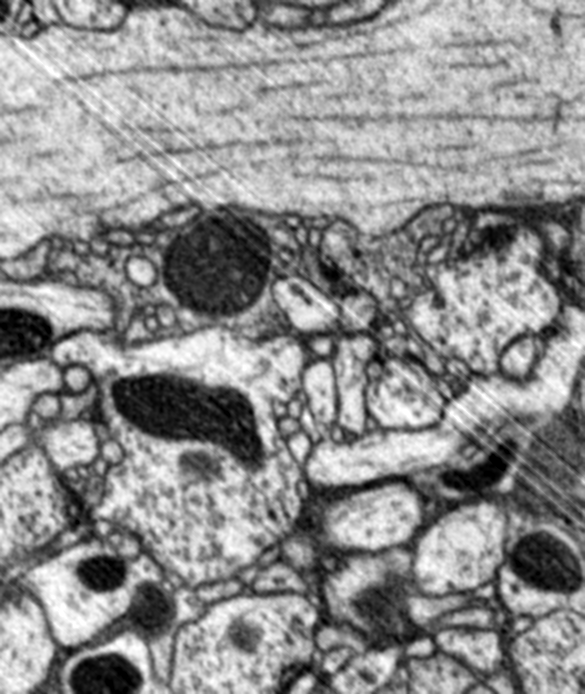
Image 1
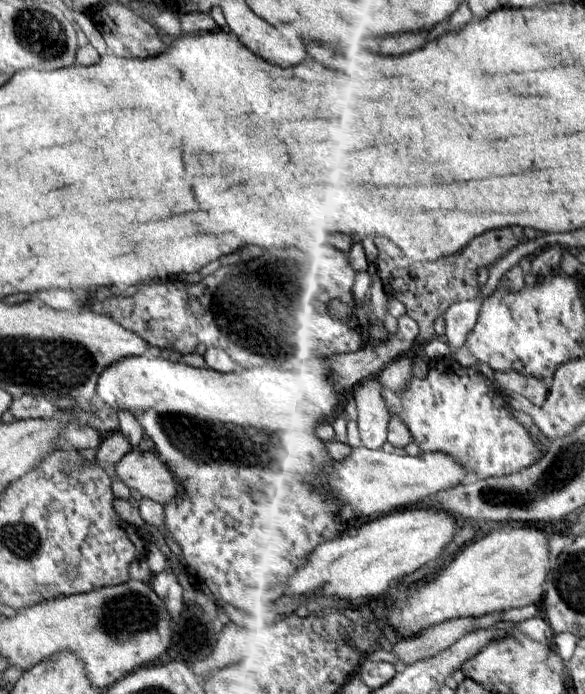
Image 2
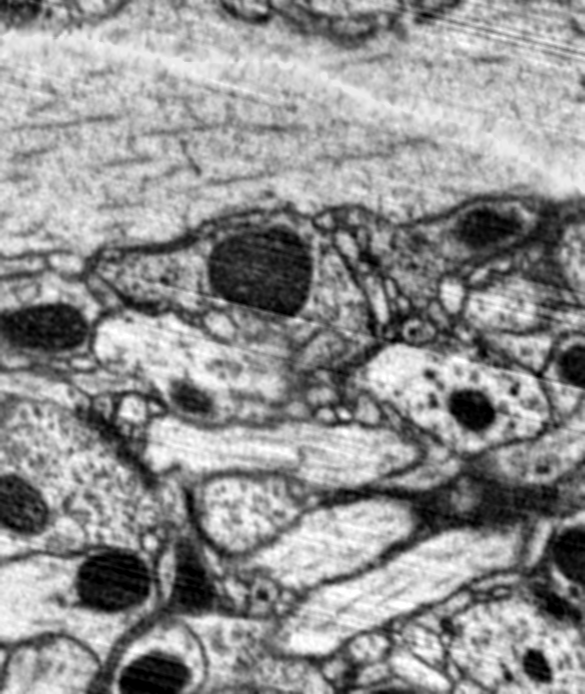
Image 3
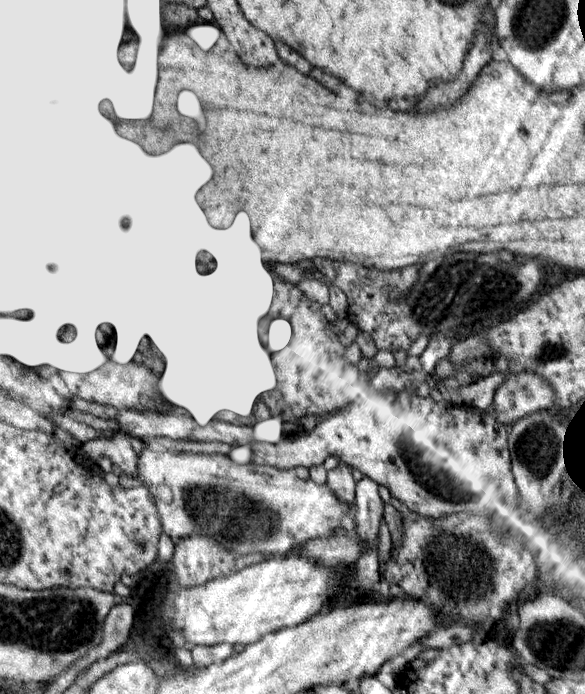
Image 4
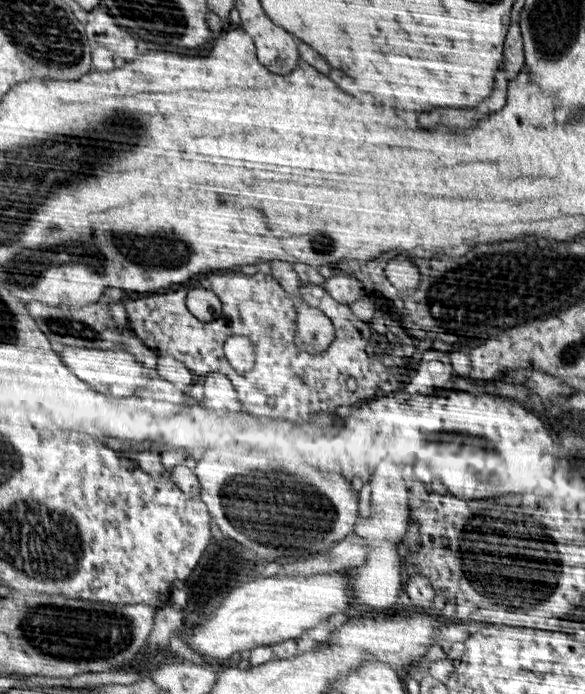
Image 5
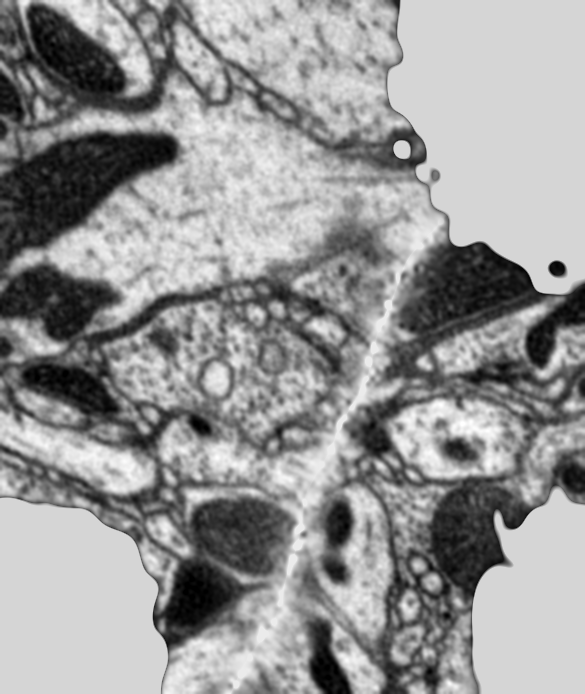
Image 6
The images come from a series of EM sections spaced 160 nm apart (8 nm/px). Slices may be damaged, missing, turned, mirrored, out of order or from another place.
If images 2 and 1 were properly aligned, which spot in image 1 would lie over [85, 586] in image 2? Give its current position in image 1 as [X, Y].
[35, 551]

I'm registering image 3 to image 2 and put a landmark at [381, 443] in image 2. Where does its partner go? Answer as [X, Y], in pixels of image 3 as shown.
[377, 418]

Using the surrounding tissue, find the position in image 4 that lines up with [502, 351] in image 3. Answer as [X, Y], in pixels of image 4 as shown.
[467, 413]

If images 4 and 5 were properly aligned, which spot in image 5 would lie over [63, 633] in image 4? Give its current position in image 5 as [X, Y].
[114, 640]

